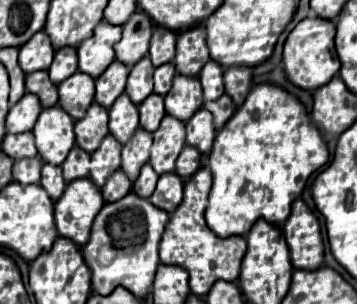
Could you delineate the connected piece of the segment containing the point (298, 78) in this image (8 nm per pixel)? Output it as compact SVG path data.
M305 18L291 30L285 42L285 50L283 50L283 68L285 68L287 78L295 86L303 90L315 90L327 84L339 72L341 64L335 54L333 38L335 38L335 24L323 18Z

